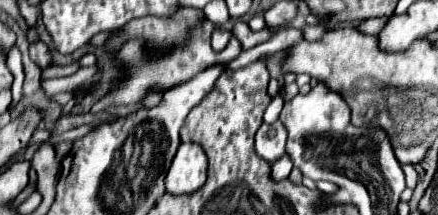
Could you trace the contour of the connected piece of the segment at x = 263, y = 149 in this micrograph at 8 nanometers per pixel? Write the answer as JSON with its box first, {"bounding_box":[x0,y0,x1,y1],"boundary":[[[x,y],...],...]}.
{"bounding_box":[255,121,287,163],"boundary":[[[275,121],[271,125],[263,123],[255,135],[255,151],[265,161],[273,163],[285,153],[285,141],[287,141],[287,131],[281,121]]]}

